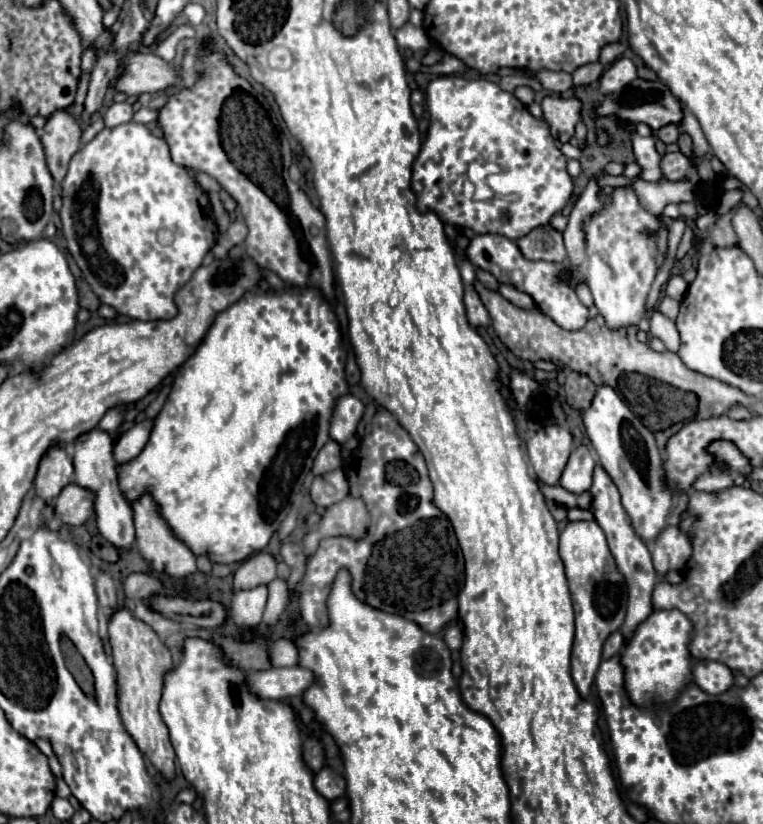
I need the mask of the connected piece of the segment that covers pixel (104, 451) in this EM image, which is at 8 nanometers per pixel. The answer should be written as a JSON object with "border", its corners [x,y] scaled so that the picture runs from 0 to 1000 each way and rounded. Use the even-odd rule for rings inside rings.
{"border":[[[122,521],[106,528],[98,535],[96,567],[98,567],[96,586],[101,586],[104,591],[117,591],[117,596],[122,596],[122,620],[125,620],[125,632],[127,632],[127,642],[132,652],[153,666],[172,669],[177,659],[174,618],[153,589],[153,562],[148,557],[148,530],[130,521]]]}

